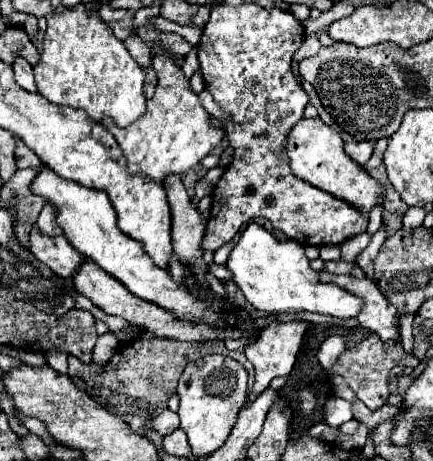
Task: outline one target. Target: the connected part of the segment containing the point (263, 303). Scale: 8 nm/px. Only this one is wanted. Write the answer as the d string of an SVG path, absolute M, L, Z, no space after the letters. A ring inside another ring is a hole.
M249 224L247 230L241 234L241 240L229 256L227 268L233 272L233 280L243 290L245 298L263 312L279 314L307 310L327 314L339 320L349 320L355 318L363 308L361 298L349 294L335 284L325 284L319 280L319 272L309 266L305 250L299 242L277 242L273 234L257 224Z

